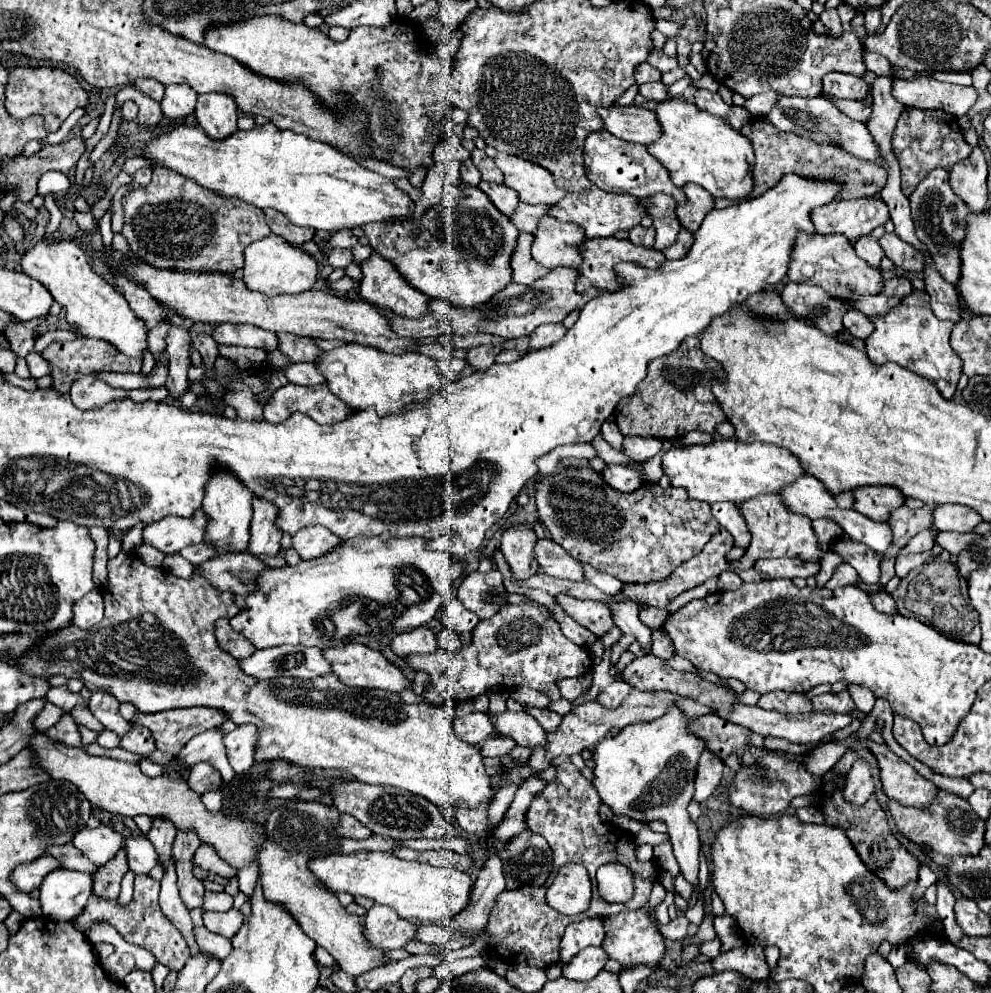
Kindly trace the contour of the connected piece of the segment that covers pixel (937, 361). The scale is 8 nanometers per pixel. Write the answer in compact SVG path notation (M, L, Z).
M905 296L899 306L889 310L887 316L881 318L871 318L875 322L875 332L865 340L867 344L867 356L875 364L885 364L885 362L897 362L899 366L929 378L943 398L951 400L957 382L961 378L961 358L951 350L949 338L953 330L953 322L943 322L939 320L929 304L911 304L909 296Z

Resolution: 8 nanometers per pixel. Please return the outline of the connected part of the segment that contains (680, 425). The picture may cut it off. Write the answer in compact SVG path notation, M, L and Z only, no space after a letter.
M687 338L679 350L653 360L647 378L639 382L635 394L623 398L615 408L615 422L623 436L653 436L659 440L677 440L691 430L715 434L721 422L727 422L719 402L711 392L713 380L725 382L723 368L713 358L703 358L699 338Z

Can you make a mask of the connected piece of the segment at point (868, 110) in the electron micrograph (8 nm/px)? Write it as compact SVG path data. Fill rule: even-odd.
M827 96L827 98L833 100L835 106L839 110L843 110L853 120L867 122L871 118L871 114L873 114L873 108L869 104L865 104L865 102L859 102L859 100L837 100L837 98L831 98L831 96Z

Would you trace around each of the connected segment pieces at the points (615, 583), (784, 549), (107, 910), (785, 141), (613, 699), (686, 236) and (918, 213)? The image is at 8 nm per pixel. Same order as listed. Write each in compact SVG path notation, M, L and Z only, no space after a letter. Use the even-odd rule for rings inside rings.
M585 566L585 574L587 574L587 580L589 580L591 584L595 584L599 590L603 590L603 592L607 592L607 594L619 594L619 592L623 592L623 588L625 588L625 584L619 582L617 578L607 576L607 574L601 574L601 572L593 570L591 566Z
M757 496L751 498L741 506L741 512L745 516L747 528L751 532L751 544L747 548L747 554L729 567L729 570L736 572L738 569L747 570L761 558L797 558L803 562L815 562L821 564L821 548L817 542L817 534L813 532L811 520L803 518L801 514L795 514L783 506L783 498L771 496Z
M137 876L135 894L133 894L133 900L129 904L121 906L117 900L107 900L107 898L99 898L99 896L91 894L91 898L87 900L87 906L83 908L83 914L79 914L79 918L75 918L75 922L71 922L71 924L79 932L85 934L93 924L109 922L127 942L149 950L167 968L181 970L185 960L189 958L189 948L187 948L183 936L179 934L179 930L159 910L157 898L159 898L159 882L153 880L151 876Z
M755 118L751 124L743 126L741 132L755 146L755 164L753 164L755 188L753 188L753 192L749 196L763 194L771 186L775 186L783 174L789 174L789 172L795 172L795 174L799 174L803 178L817 178L817 180L835 178L835 180L845 182L843 194L837 196L841 200L875 196L887 184L885 168L881 168L881 166L877 166L873 162L867 162L867 160L859 160L859 158L847 154L845 150L839 150L837 146L815 144L809 138L801 138L801 136L795 136L791 132L781 132L775 126L771 126L771 122L767 122L767 118Z
M615 680L615 684L611 684L611 686L607 686L599 696L597 696L597 700L605 706L605 708L619 708L621 704L623 704L623 700L627 698L627 694L631 694L631 686L627 686L625 682L619 682L619 680Z
M683 228L681 234L679 234L679 238L677 238L677 242L675 242L671 248L663 250L663 254L665 254L669 260L681 260L681 258L687 256L687 252L691 250L691 246L693 246L693 234Z
M943 168L931 170L931 174L927 174L927 178L917 186L917 190L909 196L909 200L911 200L911 216L915 222L915 234L927 246L929 256L933 258L935 270L943 276L943 280L957 284L959 282L959 266L961 266L959 246L963 244L963 238L967 232L967 226L965 226L967 216L971 216L973 212L951 190L949 172Z

